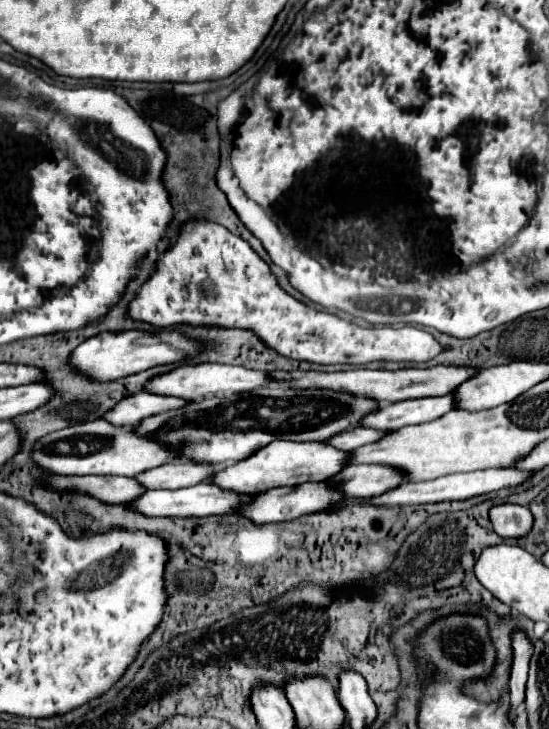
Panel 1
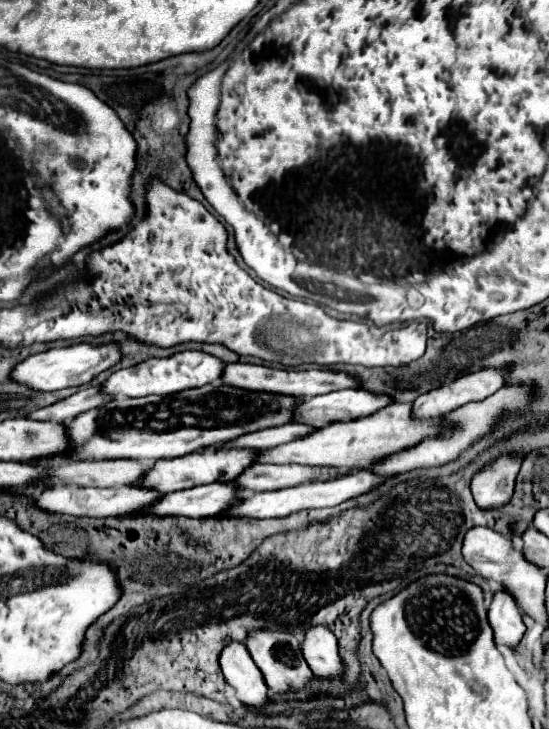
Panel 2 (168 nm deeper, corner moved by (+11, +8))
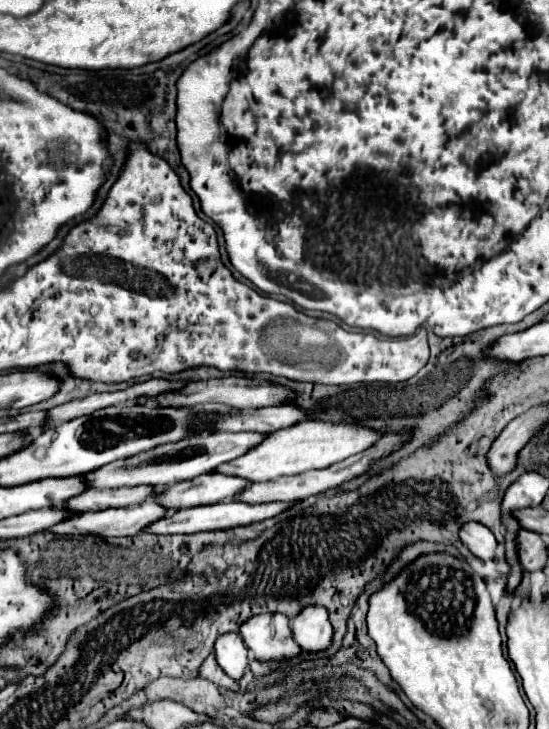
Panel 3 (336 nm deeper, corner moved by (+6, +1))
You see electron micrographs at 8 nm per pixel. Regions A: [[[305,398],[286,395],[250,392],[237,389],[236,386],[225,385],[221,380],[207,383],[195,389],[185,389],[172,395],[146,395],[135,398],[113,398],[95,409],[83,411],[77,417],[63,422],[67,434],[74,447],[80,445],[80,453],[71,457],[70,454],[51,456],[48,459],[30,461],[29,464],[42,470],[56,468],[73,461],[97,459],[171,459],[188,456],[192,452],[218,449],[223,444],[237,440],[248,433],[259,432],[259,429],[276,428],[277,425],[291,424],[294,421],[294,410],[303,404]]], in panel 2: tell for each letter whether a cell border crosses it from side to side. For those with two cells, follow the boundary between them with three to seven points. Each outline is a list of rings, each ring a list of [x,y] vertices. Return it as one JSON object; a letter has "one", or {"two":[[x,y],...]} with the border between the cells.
{"A":"one"}

